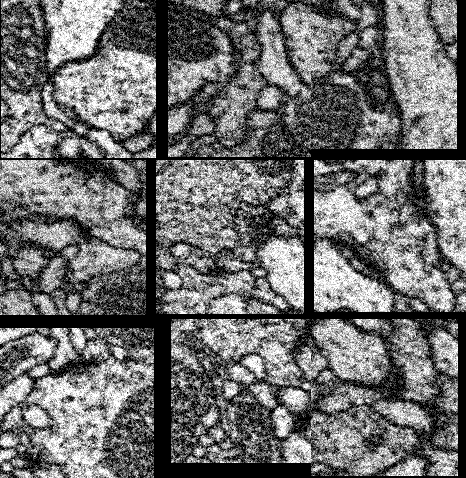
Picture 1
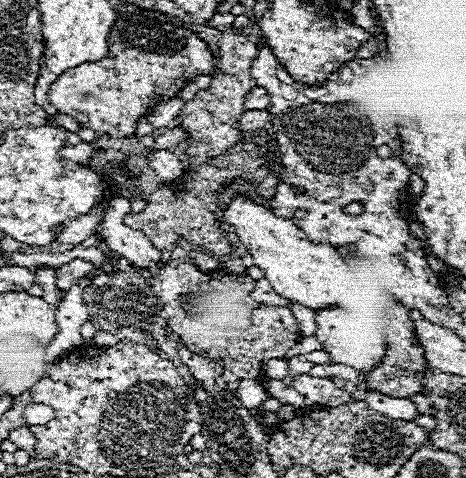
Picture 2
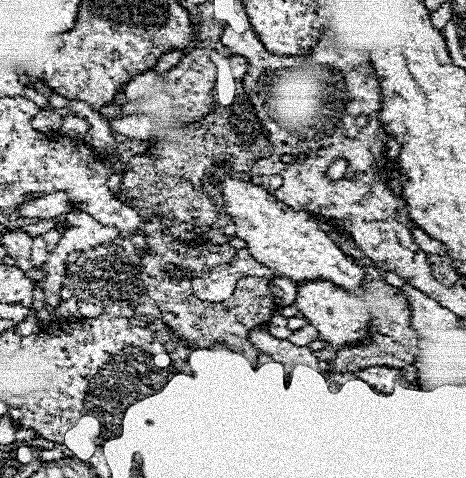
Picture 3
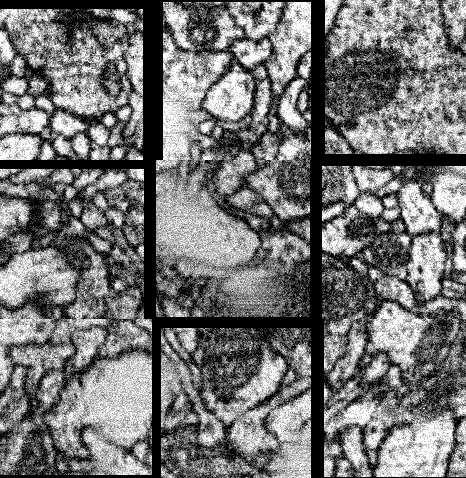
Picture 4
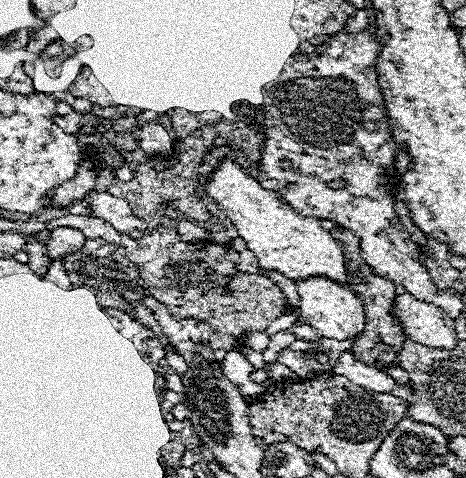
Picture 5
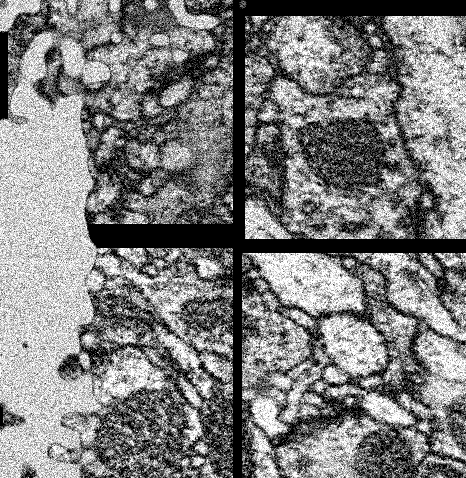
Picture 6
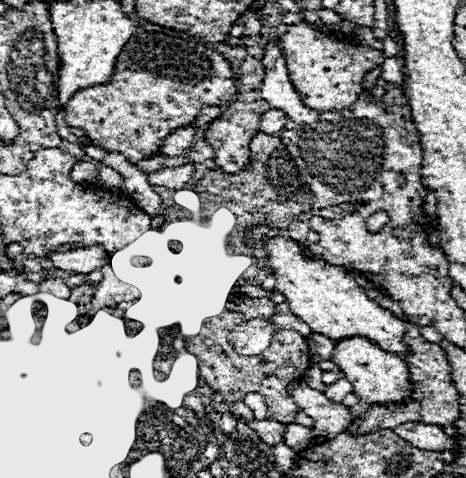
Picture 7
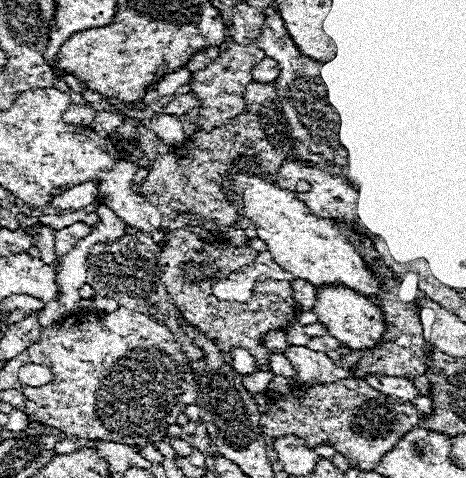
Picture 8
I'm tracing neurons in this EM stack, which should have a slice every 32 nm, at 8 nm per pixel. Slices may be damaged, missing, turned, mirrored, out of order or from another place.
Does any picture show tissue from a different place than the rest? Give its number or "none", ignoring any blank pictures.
4

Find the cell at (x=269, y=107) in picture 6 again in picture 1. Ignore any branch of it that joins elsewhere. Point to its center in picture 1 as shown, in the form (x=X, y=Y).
(x=269, y=98)

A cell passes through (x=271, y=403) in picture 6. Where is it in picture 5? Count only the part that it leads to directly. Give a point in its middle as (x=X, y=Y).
(x=237, y=368)

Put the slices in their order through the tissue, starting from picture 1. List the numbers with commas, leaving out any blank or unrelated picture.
1, 7, 3, 8, 2, 5, 6

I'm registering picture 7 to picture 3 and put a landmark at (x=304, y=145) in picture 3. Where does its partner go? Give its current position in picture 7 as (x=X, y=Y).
(x=342, y=199)

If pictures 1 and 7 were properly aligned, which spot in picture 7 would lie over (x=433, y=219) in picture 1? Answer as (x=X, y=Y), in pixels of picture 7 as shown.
(x=446, y=247)

